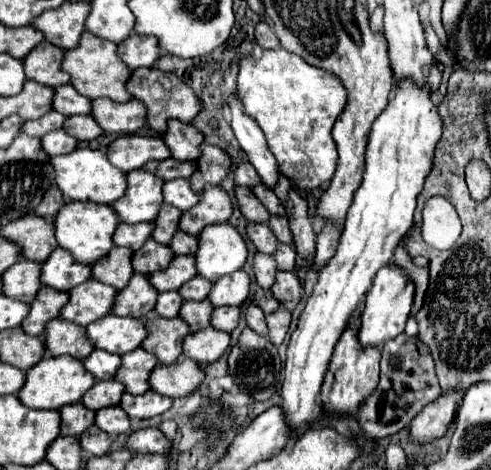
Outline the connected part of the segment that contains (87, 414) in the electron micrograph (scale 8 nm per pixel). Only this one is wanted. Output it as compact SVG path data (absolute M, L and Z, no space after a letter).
M70 403L60 409L60 435L80 435L94 423L94 411L82 403Z

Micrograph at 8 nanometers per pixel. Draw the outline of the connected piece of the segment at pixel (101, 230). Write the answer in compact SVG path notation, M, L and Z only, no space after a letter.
M68 201L68 203L64 203L64 207L54 217L56 243L62 249L70 251L74 261L78 261L82 265L92 265L102 255L106 255L106 251L110 251L110 247L114 245L112 243L112 233L116 229L116 223L118 223L118 217L114 215L114 211L110 207L102 207L98 203Z

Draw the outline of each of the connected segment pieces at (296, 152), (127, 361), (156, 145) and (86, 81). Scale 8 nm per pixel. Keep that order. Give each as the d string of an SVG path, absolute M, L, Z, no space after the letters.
M270 49L260 59L240 59L236 97L242 101L244 113L262 127L268 149L294 187L310 191L326 187L332 181L338 155L330 133L346 105L346 89L336 75L308 65L302 57L286 49Z
M138 347L122 355L122 365L118 367L114 379L126 387L126 393L142 395L148 391L148 375L156 365L158 359Z
M120 135L108 145L108 161L118 167L120 171L128 173L134 171L134 167L120 167L120 165L146 165L148 161L162 161L170 157L170 151L166 151L166 145L160 137L150 135Z
M88 31L82 33L80 43L74 49L64 51L62 71L70 75L70 85L84 97L96 99L96 97L108 97L118 103L130 101L130 93L124 89L124 83L130 75L130 69L118 59L116 55L116 43L110 43L106 39L98 39L90 35Z

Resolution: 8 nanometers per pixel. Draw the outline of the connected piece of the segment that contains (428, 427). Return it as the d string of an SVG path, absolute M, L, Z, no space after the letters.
M450 389L440 393L438 399L428 403L412 421L410 435L418 443L438 439L446 433L448 425L454 421L456 409L462 403L464 391L462 389Z

